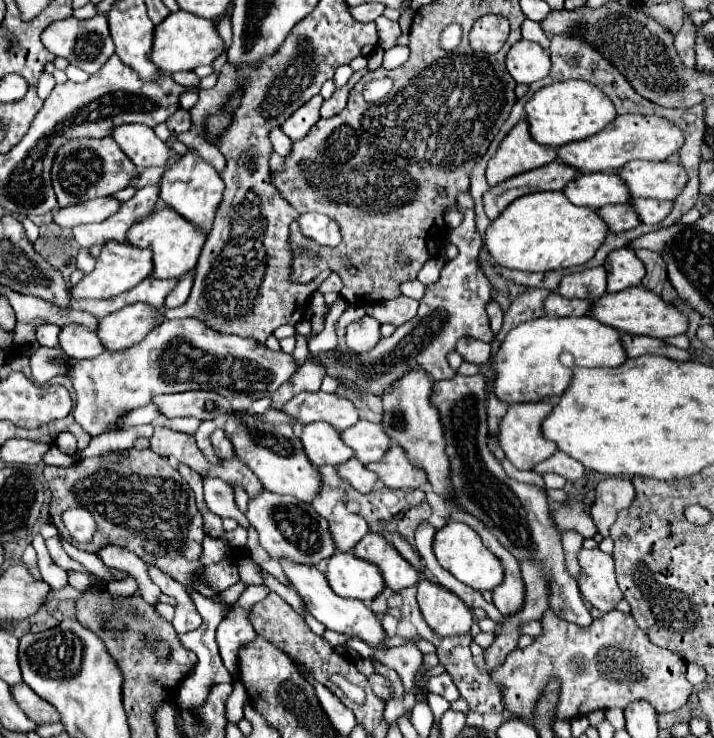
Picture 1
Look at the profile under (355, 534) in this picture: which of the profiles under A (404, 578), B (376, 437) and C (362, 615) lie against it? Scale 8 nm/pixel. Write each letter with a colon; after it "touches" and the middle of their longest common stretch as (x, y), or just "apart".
A: touches (359, 540)
B: apart
C: apart

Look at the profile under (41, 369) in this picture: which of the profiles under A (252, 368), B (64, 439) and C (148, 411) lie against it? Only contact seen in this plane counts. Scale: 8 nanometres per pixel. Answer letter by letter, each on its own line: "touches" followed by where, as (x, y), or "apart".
A: touches (65, 365)
B: apart
C: apart

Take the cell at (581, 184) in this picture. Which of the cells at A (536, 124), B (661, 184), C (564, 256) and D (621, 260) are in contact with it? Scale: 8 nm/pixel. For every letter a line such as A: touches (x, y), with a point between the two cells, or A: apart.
A: apart
B: touches (624, 184)
C: touches (576, 204)
D: apart

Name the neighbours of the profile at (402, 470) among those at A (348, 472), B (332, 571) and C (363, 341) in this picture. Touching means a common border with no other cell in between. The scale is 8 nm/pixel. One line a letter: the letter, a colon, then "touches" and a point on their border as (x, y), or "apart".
A: touches (374, 472)
B: apart
C: apart

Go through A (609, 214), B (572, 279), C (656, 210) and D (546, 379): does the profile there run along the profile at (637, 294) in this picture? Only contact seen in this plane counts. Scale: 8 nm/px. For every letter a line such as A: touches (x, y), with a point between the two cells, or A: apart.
A: apart
B: touches (598, 297)
C: apart
D: touches (604, 324)

